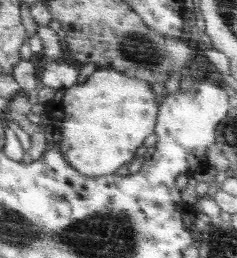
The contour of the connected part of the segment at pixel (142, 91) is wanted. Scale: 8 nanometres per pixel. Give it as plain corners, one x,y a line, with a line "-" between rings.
97,68
84,83
57,90
46,105
46,112
50,124
61,134
58,147
70,161
71,167
78,169
84,176
111,175
116,173
120,166
128,165
130,160
134,160
136,148
140,148
142,142
150,134
154,134
154,122
158,122
156,114
159,114
149,81
129,77
112,68

